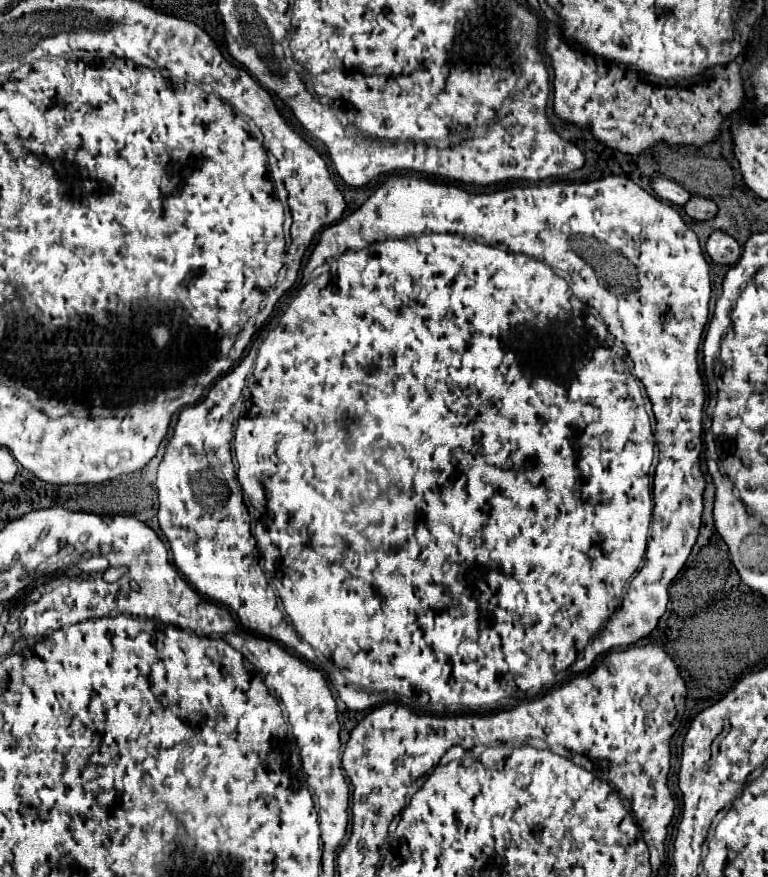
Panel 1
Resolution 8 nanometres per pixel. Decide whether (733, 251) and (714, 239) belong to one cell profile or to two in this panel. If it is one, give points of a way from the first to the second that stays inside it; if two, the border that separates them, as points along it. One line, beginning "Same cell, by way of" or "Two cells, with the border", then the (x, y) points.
Same cell, by way of (720, 236)

